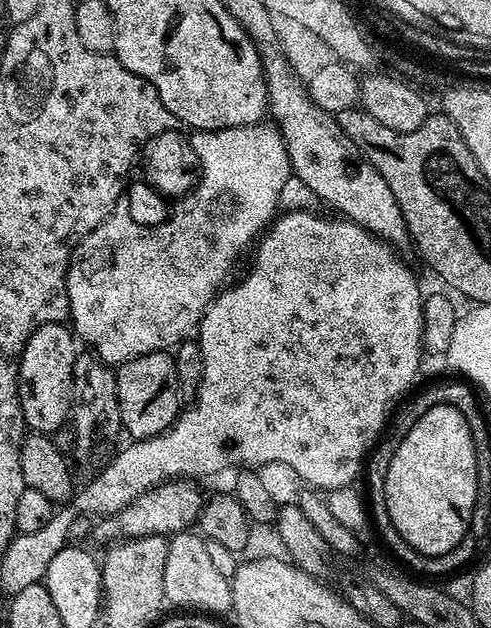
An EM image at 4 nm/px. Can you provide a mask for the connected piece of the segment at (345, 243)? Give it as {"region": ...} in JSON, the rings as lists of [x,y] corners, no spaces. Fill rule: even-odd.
{"region":[[[288,210],[284,215],[283,214],[284,211],[263,231],[262,237],[255,243],[254,251],[256,250],[256,255],[253,256],[252,263],[248,266],[248,275],[246,275],[241,282],[234,283],[235,281],[233,281],[227,288],[221,289],[220,293],[213,298],[211,304],[208,306],[207,310],[205,310],[203,318],[200,320],[198,341],[200,343],[202,356],[202,374],[200,386],[196,390],[195,397],[192,398],[190,402],[192,407],[190,407],[189,410],[188,407],[181,409],[179,416],[176,417],[175,424],[166,432],[162,432],[153,438],[141,438],[139,440],[129,441],[127,443],[129,446],[126,447],[125,450],[118,451],[117,454],[113,456],[112,463],[110,463],[109,466],[85,488],[85,490],[77,489],[75,493],[73,493],[71,498],[75,500],[76,506],[84,506],[84,510],[112,510],[116,514],[122,508],[126,508],[126,504],[133,502],[139,494],[146,492],[147,490],[152,490],[156,486],[162,485],[164,482],[171,482],[173,480],[201,480],[200,478],[206,477],[207,474],[216,474],[219,470],[230,469],[231,466],[236,466],[235,468],[261,468],[260,466],[272,466],[277,462],[280,466],[289,466],[289,468],[297,474],[295,477],[299,479],[301,483],[304,481],[304,484],[307,484],[309,487],[315,488],[320,492],[331,492],[334,490],[341,490],[344,486],[352,486],[353,483],[355,483],[355,478],[358,477],[359,474],[361,477],[362,471],[366,466],[366,459],[374,443],[385,433],[386,427],[389,425],[394,411],[400,406],[402,399],[404,398],[402,397],[403,394],[415,384],[416,373],[420,370],[420,361],[423,360],[424,354],[426,355],[426,347],[424,345],[425,295],[423,293],[420,294],[420,282],[416,279],[415,272],[412,271],[398,255],[396,255],[399,253],[394,249],[392,243],[385,242],[384,239],[380,238],[377,234],[372,234],[365,226],[360,226],[357,222],[341,220],[336,216],[327,218],[326,215],[315,214],[312,210]]]}

